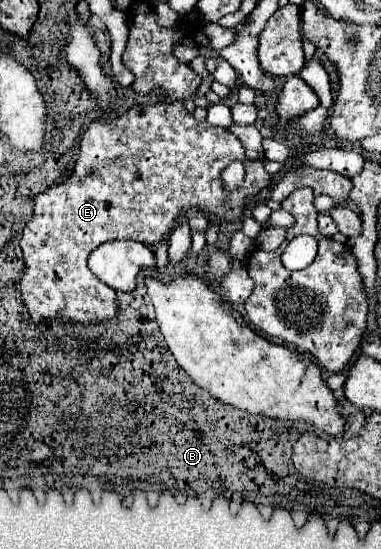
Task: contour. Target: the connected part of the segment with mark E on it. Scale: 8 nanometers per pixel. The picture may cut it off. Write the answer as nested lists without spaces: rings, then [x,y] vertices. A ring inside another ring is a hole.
[[[182,102],[132,106],[126,114],[116,116],[112,120],[94,120],[88,126],[88,138],[86,132],[82,136],[80,156],[74,174],[66,182],[56,184],[44,194],[36,196],[34,216],[26,224],[20,240],[24,262],[28,268],[20,280],[18,290],[36,324],[46,318],[66,318],[82,324],[94,320],[108,320],[116,316],[118,310],[116,292],[110,286],[102,284],[102,280],[98,280],[86,266],[86,260],[94,248],[114,238],[136,240],[146,246],[158,244],[166,240],[166,236],[176,226],[182,214],[188,214],[192,210],[202,210],[202,212],[212,212],[222,220],[234,220],[242,214],[244,200],[254,198],[264,188],[270,188],[272,200],[282,202],[286,196],[290,196],[296,188],[302,186],[312,188],[314,194],[326,194],[338,202],[344,202],[348,200],[348,194],[352,190],[352,180],[330,170],[318,170],[306,166],[286,172],[280,180],[272,184],[272,176],[264,170],[264,162],[244,158],[244,148],[234,134],[230,134],[226,128],[216,128],[208,122],[198,122],[192,114],[186,112]],[[234,160],[244,162],[246,176],[240,188],[228,192],[220,182],[220,174]]]

